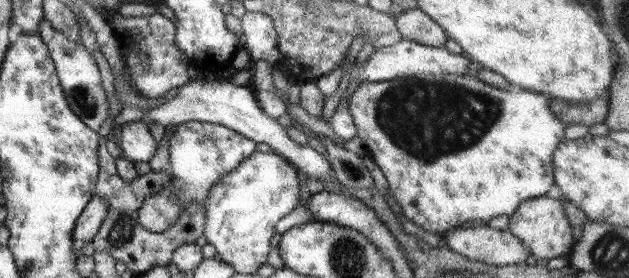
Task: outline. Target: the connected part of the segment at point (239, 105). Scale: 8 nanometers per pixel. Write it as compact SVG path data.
M194 72L194 75L184 84L178 88L178 94L160 105L152 109L150 112L144 112L142 117L142 123L160 123L162 127L169 125L178 126L190 121L208 122L214 124L221 124L246 138L257 143L266 143L272 151L278 153L280 156L284 156L284 159L292 165L299 173L304 173L309 179L320 179L326 181L324 184L324 190L330 193L344 194L345 197L354 198L351 195L351 191L346 191L344 187L336 179L336 175L330 164L323 155L320 155L318 151L315 151L310 146L300 146L296 144L290 136L286 128L282 128L272 117L269 117L258 105L258 101L255 97L255 91L251 88L251 85L235 85L231 80L227 81L206 81L206 79L198 72Z

